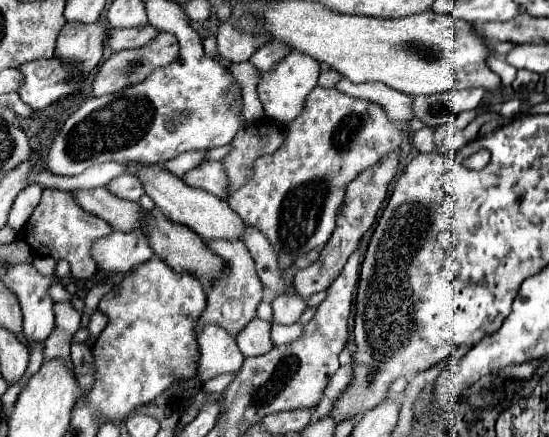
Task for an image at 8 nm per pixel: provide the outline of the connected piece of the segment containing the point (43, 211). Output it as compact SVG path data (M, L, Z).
M45 189L41 203L35 207L25 225L25 241L31 245L35 257L53 257L55 261L65 259L71 263L71 275L75 279L89 279L93 273L97 273L97 265L91 259L91 245L111 231L113 229L109 223L83 211L71 191Z

